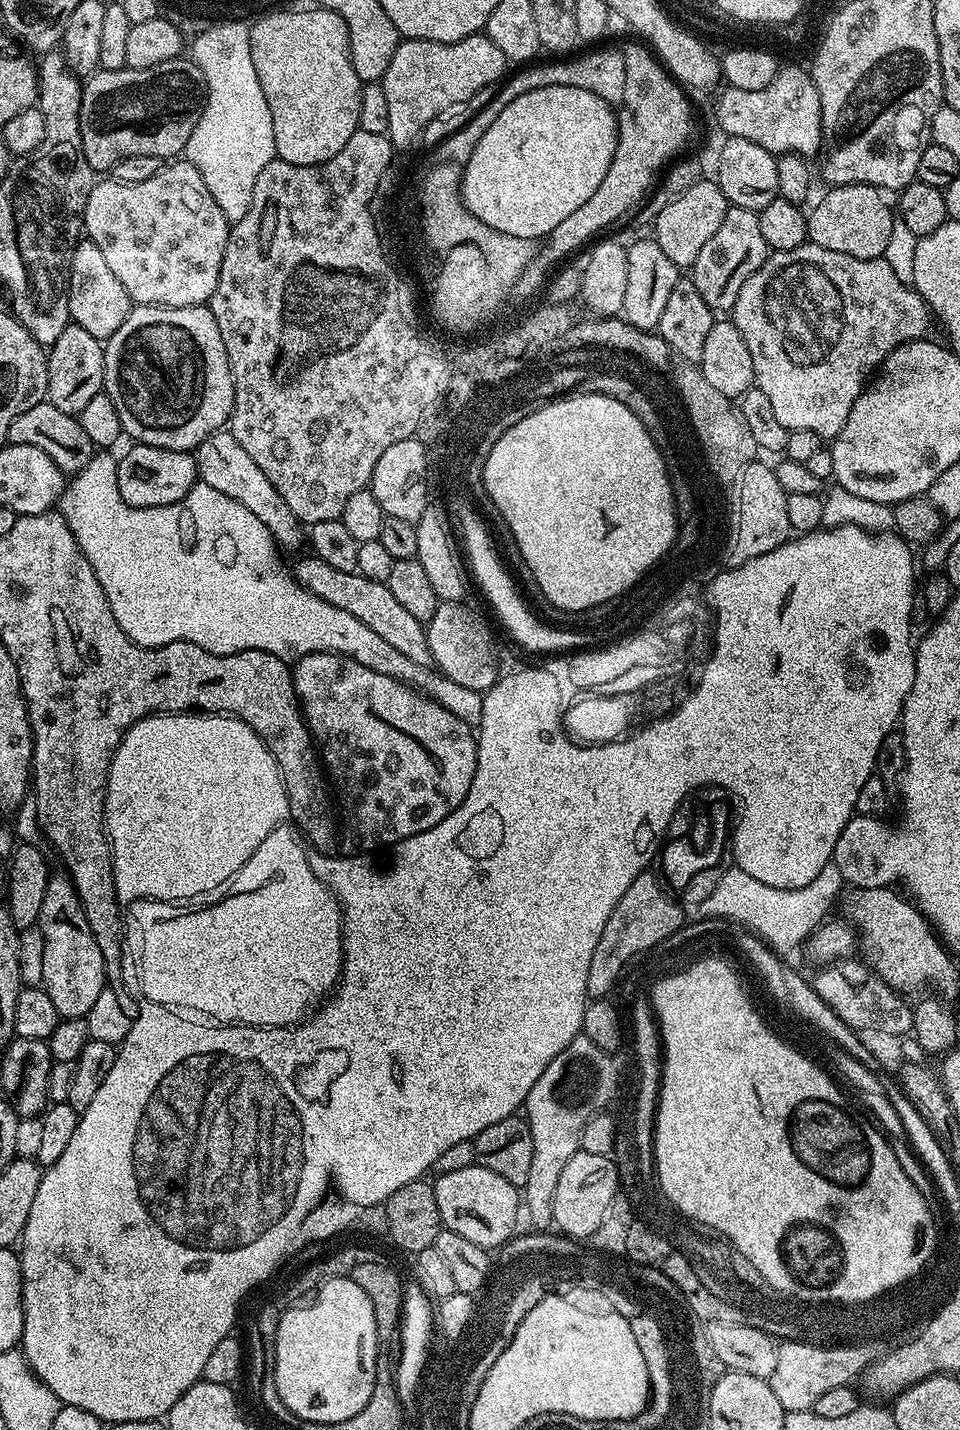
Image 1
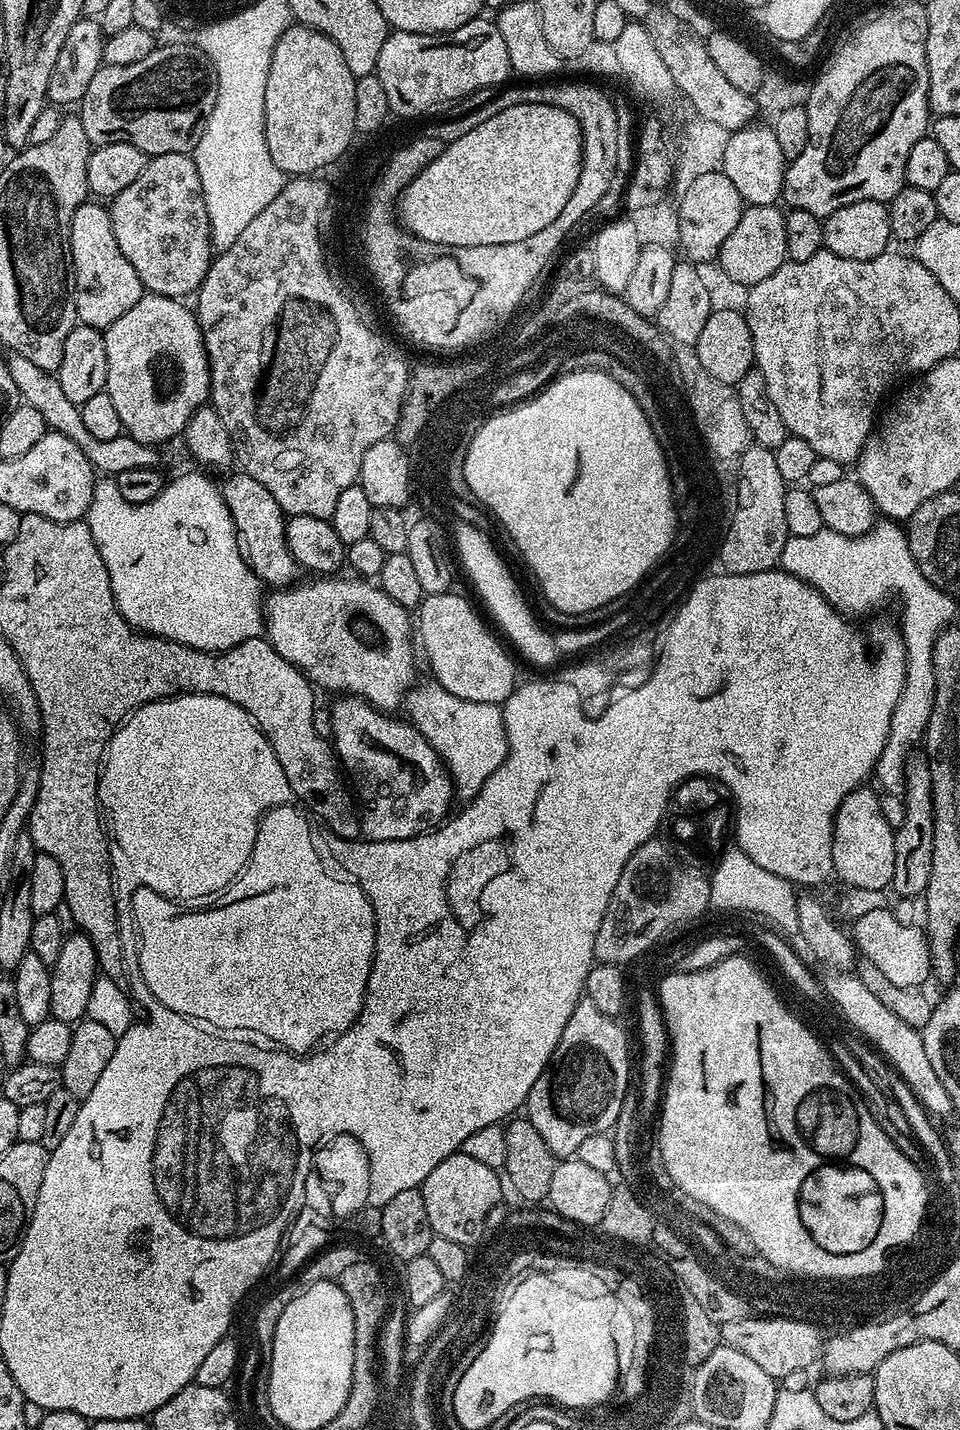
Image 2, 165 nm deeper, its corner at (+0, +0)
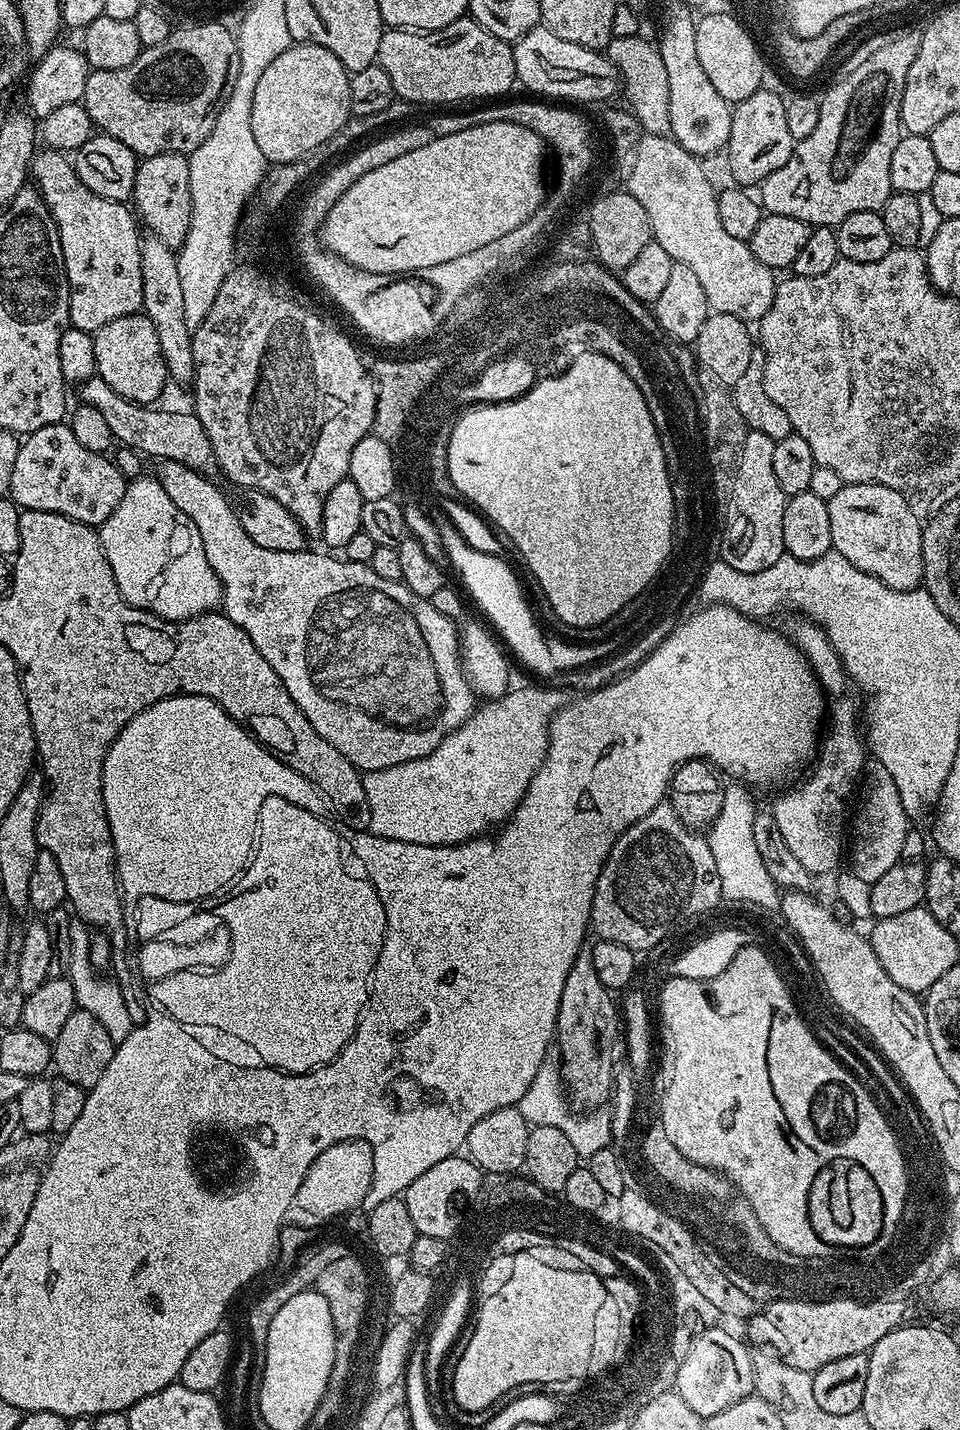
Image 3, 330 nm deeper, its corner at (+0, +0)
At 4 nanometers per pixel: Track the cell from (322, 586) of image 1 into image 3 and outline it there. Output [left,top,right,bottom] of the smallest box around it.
[79,376,213,470]

